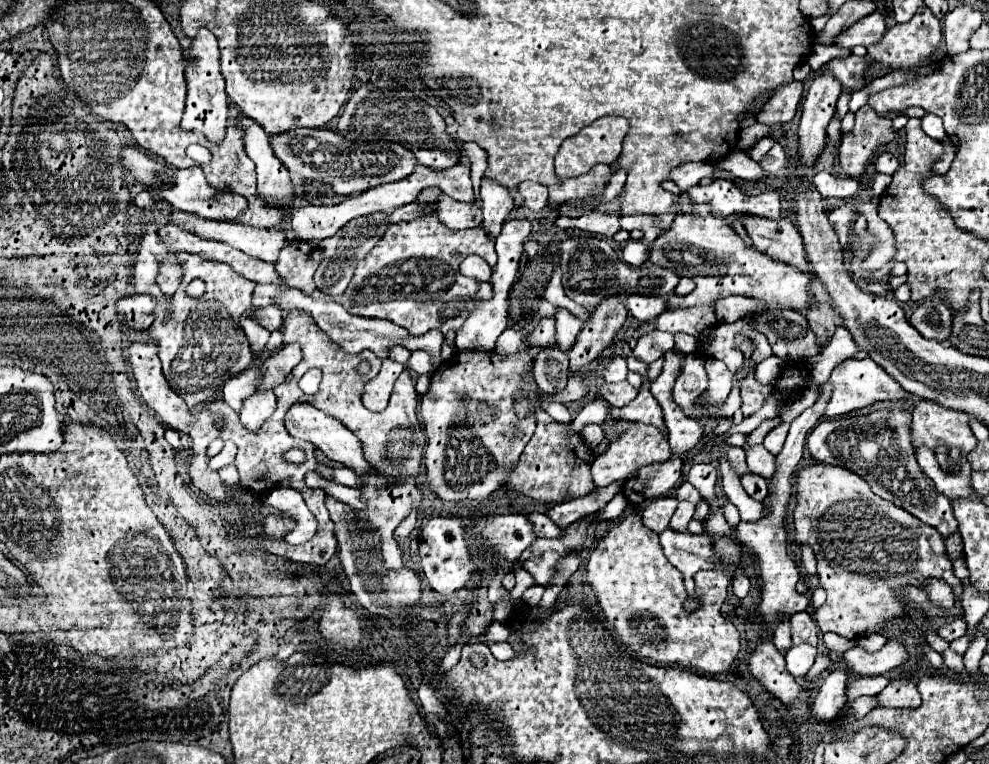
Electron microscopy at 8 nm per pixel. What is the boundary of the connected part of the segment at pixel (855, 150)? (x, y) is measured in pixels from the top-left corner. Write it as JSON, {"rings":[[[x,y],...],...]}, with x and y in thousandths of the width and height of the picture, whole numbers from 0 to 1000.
{"rings":[[[879,137],[868,144],[863,171],[859,177],[853,177],[849,187],[847,208],[855,229],[870,232],[880,203],[884,203],[888,192],[904,182],[900,164],[900,156],[890,156]]]}

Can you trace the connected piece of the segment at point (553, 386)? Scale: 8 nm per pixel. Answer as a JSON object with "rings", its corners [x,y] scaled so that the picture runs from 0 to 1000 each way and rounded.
{"rings":[[[564,454],[546,457],[540,467],[540,496],[548,514],[562,517],[574,499],[574,467]]]}

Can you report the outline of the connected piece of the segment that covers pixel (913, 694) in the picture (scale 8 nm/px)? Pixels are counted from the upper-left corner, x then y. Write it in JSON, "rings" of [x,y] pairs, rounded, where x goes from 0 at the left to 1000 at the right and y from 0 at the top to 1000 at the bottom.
{"rings":[[[904,891],[888,910],[890,925],[906,925],[906,928],[924,928],[930,923],[930,907],[924,891]]]}

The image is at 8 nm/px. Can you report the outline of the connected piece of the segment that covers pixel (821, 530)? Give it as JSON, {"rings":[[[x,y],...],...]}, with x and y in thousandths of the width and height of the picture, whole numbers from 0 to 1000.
{"rings":[[[835,606],[807,614],[803,690],[805,708],[823,719],[829,766],[837,776],[835,789],[822,805],[831,829],[843,827],[857,836],[870,836],[890,826],[896,813],[914,805],[904,779],[908,768],[914,771],[916,789],[934,797],[938,810],[967,809],[974,802],[973,796],[950,797],[930,768],[912,768],[906,763],[906,755],[928,755],[928,760],[948,755],[963,771],[969,771],[961,729],[957,729],[957,713],[952,713],[954,703],[902,656],[886,651],[878,632],[866,619]]]}

